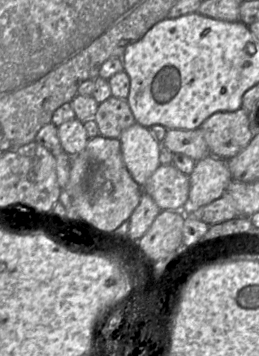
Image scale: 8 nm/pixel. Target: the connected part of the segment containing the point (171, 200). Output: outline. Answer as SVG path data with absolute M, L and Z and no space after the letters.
M173 164L160 165L142 189L161 210L182 211L188 206L189 176Z

